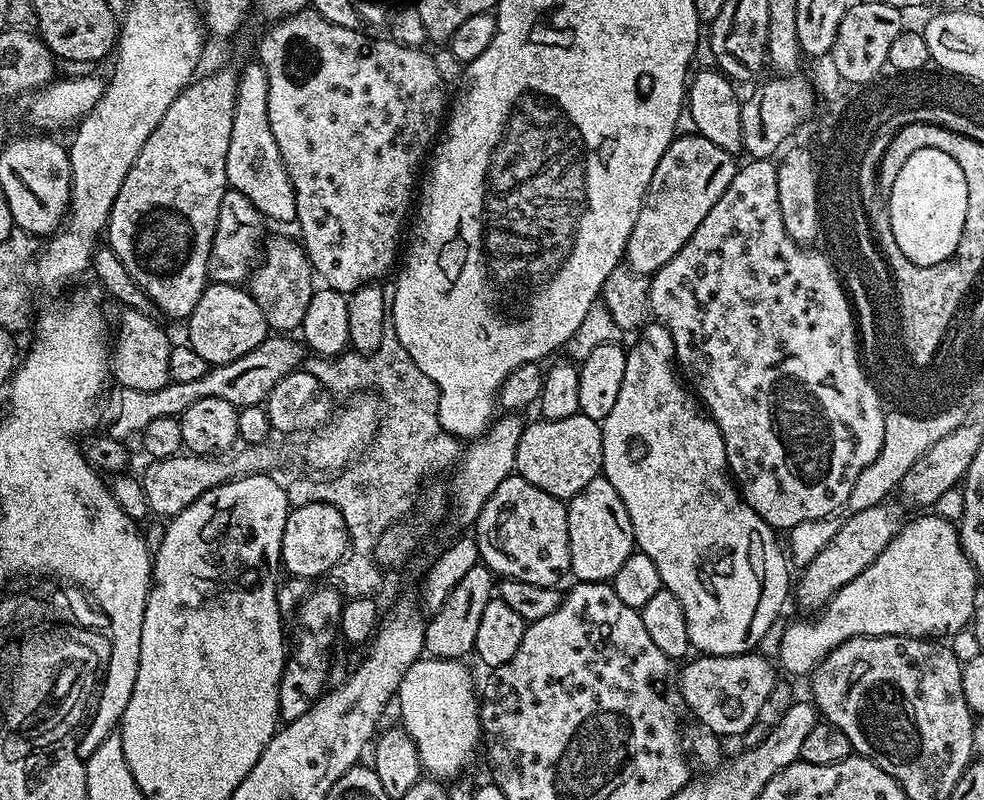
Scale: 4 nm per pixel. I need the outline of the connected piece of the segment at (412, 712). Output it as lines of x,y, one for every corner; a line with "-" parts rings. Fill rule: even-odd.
421,658
415,660
410,666
410,670
406,670
406,674
400,683
400,691
398,693
398,704
400,700
400,720
399,723
407,730
408,736
412,739
416,746
416,753
420,755
421,769
429,777
435,778
441,782
448,782
451,776
456,776
464,767
467,766
471,760
472,755
475,754
476,748
478,752
478,745
482,740
482,733
480,731
480,700
478,699
478,684
472,681
472,676
468,673
467,663
464,660
437,660
435,658

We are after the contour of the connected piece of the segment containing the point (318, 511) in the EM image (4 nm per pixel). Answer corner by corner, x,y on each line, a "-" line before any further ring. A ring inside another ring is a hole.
305,501
289,511
282,534
280,562
283,571
292,578
313,578
331,573
337,562
348,552
348,531
345,519
334,504

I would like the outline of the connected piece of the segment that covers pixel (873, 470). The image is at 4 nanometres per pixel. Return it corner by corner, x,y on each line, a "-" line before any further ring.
947,415
939,420
931,420
928,424
907,420
904,416
892,416
890,420
884,420
882,450
878,450
878,458
874,458
874,462
870,462
870,466
866,466
862,474
858,474
858,482
854,482
854,490
850,490
850,498
846,498
843,511
851,514
885,503
891,497
888,495
891,492
893,495
899,489
900,479
904,477
906,470
910,470
910,466
914,466
914,462
918,462
918,458
926,454
926,450
930,450
934,442
938,442
938,438
950,434
956,428
954,416

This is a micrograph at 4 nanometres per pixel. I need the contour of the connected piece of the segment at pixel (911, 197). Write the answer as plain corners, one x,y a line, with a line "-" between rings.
938,149
918,150
898,170
887,210
894,242
910,262
930,266
949,260
966,223
966,174
962,174
962,166

